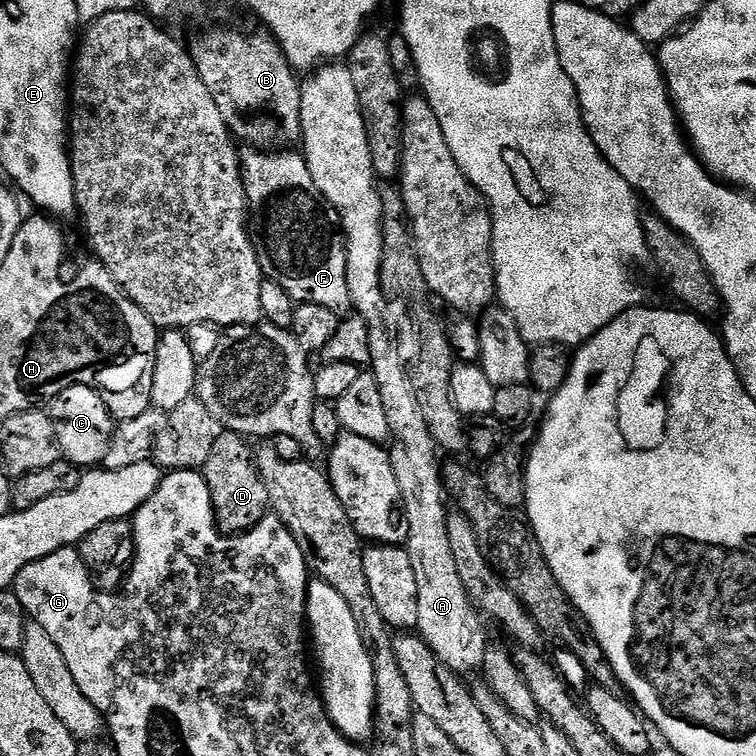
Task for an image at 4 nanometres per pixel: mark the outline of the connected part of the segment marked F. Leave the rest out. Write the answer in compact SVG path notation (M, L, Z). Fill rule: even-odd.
M248 150L240 157L240 173L248 199L252 244L265 277L278 282L297 304L326 306L326 310L334 310L337 314L351 313L350 286L346 282L348 242L339 223L326 211L326 201L318 186L314 186L314 178L310 178L303 155L296 150Z

